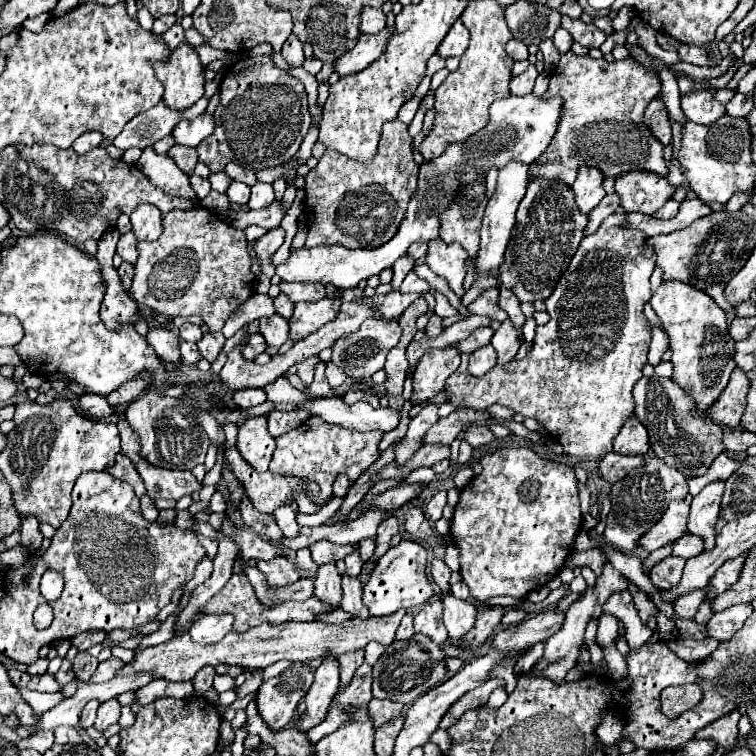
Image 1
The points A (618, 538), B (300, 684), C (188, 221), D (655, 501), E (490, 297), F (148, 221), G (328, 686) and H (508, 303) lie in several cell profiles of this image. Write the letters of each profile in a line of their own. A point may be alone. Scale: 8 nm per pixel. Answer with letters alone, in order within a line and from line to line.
A D
B
C
E
F
G
H

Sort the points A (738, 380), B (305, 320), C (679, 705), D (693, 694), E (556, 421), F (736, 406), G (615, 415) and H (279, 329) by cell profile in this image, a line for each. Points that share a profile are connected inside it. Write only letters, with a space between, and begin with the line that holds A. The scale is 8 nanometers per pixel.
A F
B
C D
E G
H

